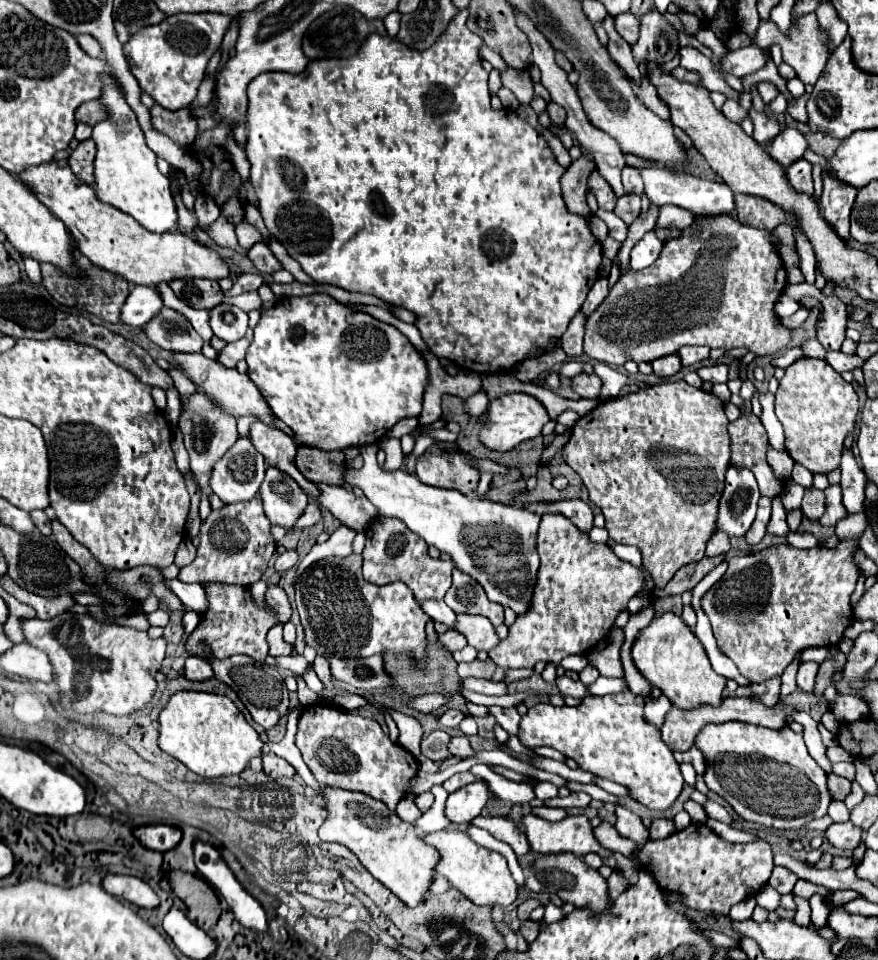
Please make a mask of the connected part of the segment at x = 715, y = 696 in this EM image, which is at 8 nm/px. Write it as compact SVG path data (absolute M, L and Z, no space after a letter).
M674 612L654 616L652 624L640 632L632 644L632 658L642 676L662 690L676 708L696 708L700 704L718 704L724 696L726 678L716 674L702 642Z

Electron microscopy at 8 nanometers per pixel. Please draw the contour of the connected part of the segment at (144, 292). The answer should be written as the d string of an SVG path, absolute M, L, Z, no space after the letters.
M134 286L134 290L128 294L128 298L122 306L120 320L140 328L140 326L148 324L148 320L152 320L152 316L156 316L156 312L160 312L162 306L164 306L164 302L156 288Z

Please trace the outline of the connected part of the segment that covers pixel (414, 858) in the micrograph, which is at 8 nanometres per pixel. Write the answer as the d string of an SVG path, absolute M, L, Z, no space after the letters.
M322 786L320 792L328 810L326 822L320 826L320 840L338 842L350 848L364 868L392 894L396 894L408 906L418 906L432 882L432 870L438 862L438 852L422 842L412 824L402 822L392 810L388 810L386 804L380 804L380 800L340 788Z

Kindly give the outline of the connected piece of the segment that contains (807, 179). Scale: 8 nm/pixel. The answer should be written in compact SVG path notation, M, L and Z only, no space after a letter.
M800 158L798 162L794 162L788 168L788 178L790 178L790 184L798 192L806 192L806 194L814 192L814 186L812 186L812 164L806 158Z

